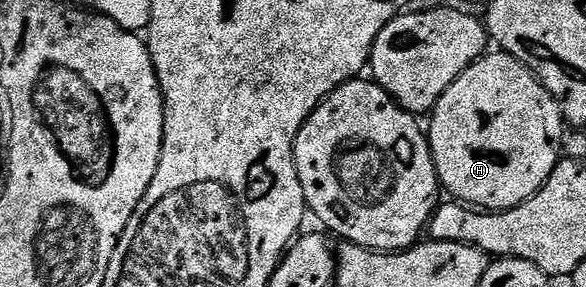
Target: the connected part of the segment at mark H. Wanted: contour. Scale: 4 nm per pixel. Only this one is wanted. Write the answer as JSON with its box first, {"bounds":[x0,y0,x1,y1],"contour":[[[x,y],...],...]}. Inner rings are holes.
{"bounds":[427,52,567,210],"contour":[[[504,52],[486,53],[477,62],[472,62],[462,74],[443,92],[443,96],[438,98],[436,106],[431,111],[431,117],[427,122],[427,137],[429,140],[429,151],[433,154],[433,163],[437,169],[437,181],[442,187],[450,190],[452,197],[462,204],[468,204],[473,208],[483,210],[510,210],[519,204],[526,202],[535,192],[543,188],[543,184],[551,176],[551,172],[557,167],[559,159],[563,154],[563,139],[567,133],[567,123],[561,117],[561,109],[556,100],[549,95],[547,88],[543,85],[526,66],[511,55]]]}

